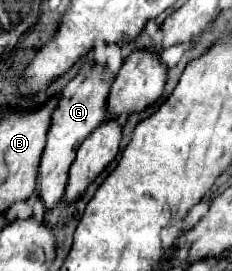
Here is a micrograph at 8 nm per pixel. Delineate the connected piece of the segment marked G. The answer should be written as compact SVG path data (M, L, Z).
M82 66L78 76L66 84L58 98L58 106L52 112L52 124L48 130L46 148L42 152L40 168L38 168L38 198L42 200L46 210L52 210L58 206L58 202L64 196L64 188L68 182L68 170L70 164L76 158L76 150L80 144L100 126L106 122L106 100L110 90L110 74L104 66Z

